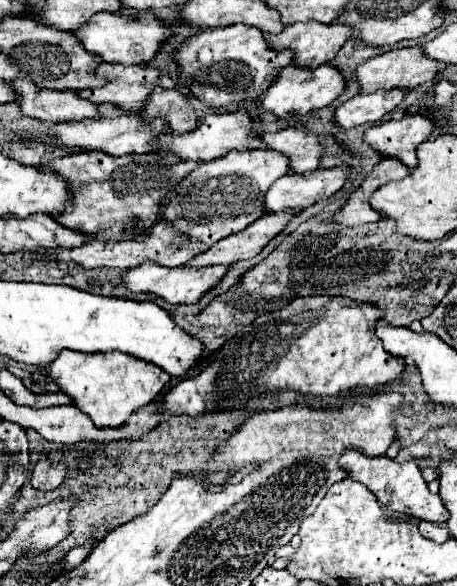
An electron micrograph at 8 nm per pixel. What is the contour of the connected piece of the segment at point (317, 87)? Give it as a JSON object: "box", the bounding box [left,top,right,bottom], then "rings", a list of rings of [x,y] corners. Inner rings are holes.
{"box":[259,66,345,118],"rings":[[[285,66],[277,80],[269,86],[269,90],[259,98],[259,104],[263,106],[263,110],[273,112],[277,118],[287,118],[289,114],[307,114],[311,110],[317,108],[325,108],[329,106],[345,88],[345,80],[339,74],[339,70],[335,70],[333,66],[319,66],[313,70],[301,70],[297,66]]]}

